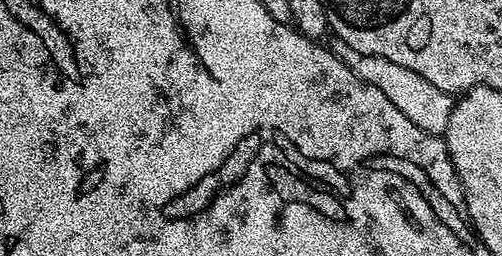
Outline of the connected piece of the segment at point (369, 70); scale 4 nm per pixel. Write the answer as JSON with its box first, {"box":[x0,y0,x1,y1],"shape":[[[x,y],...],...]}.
{"box":[327,36,454,135],"shape":[[[333,36],[328,39],[327,47],[335,57],[340,58],[345,66],[349,67],[355,77],[376,86],[395,107],[399,113],[405,114],[407,120],[413,122],[415,128],[425,130],[426,133],[444,135],[447,131],[449,114],[454,108],[454,97],[445,91],[437,89],[433,83],[422,78],[413,70],[406,69],[387,58],[379,58],[376,55],[361,54],[354,50],[344,39]]]}

